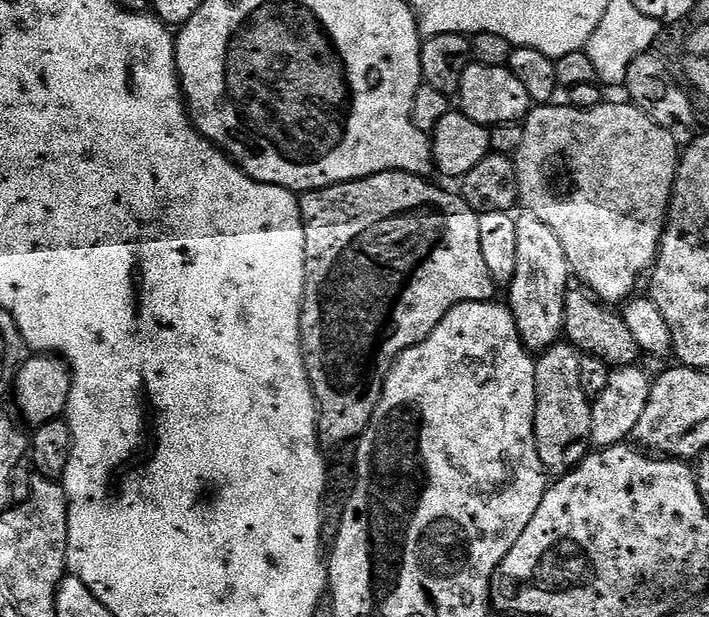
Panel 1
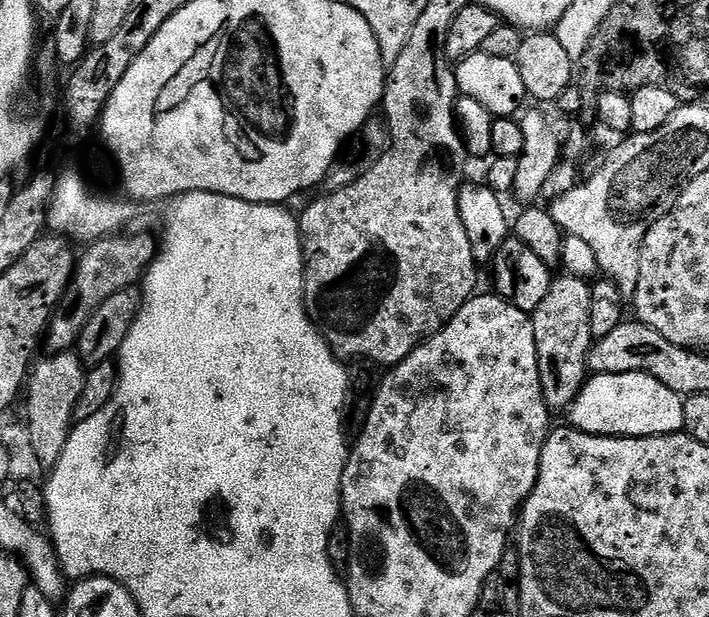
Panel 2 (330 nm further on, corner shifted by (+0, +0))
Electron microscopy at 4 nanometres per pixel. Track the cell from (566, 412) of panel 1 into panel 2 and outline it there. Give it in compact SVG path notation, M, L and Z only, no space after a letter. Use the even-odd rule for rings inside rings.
M560 274L553 279L546 298L531 312L534 342L538 350L538 370L546 406L553 412L563 413L589 379L588 355L594 343L590 330L590 294L592 284L587 280Z

